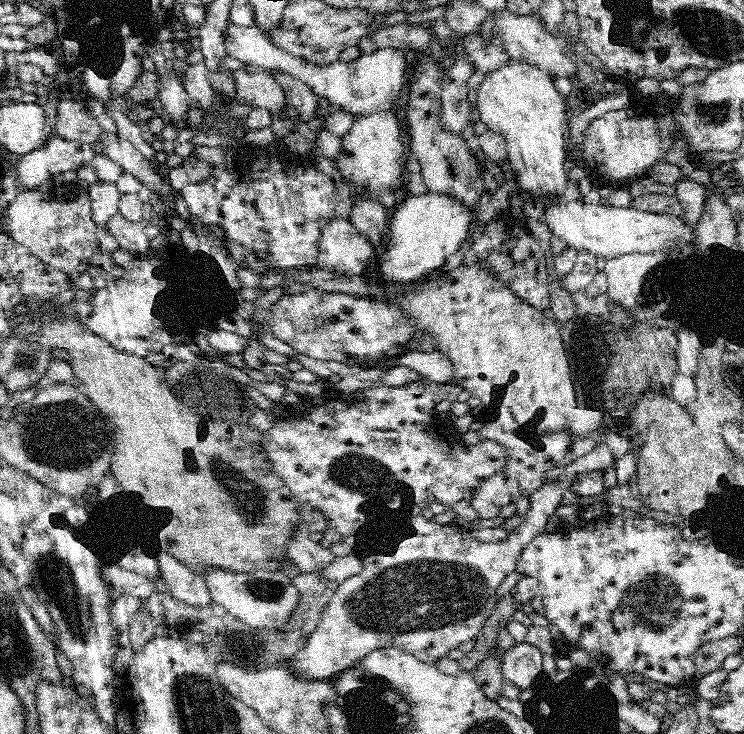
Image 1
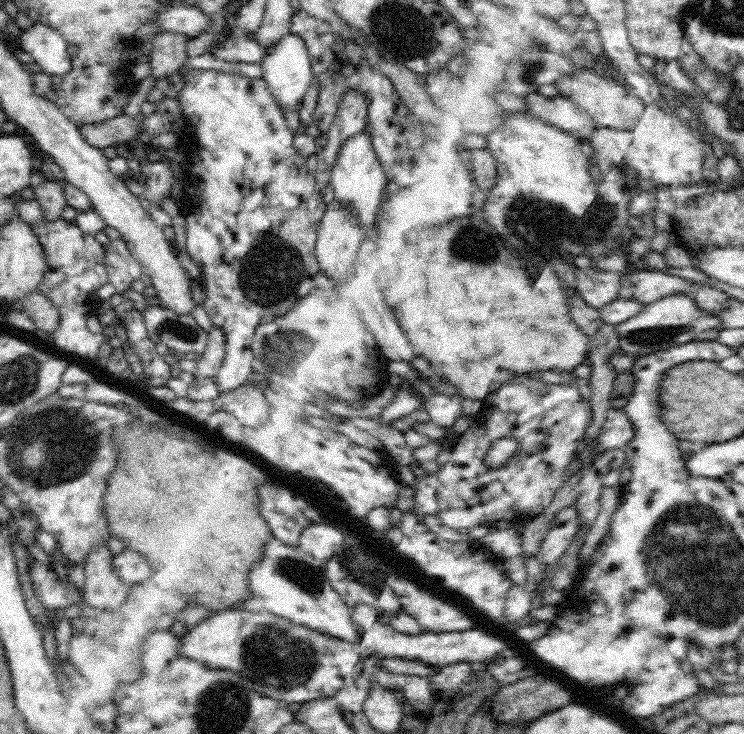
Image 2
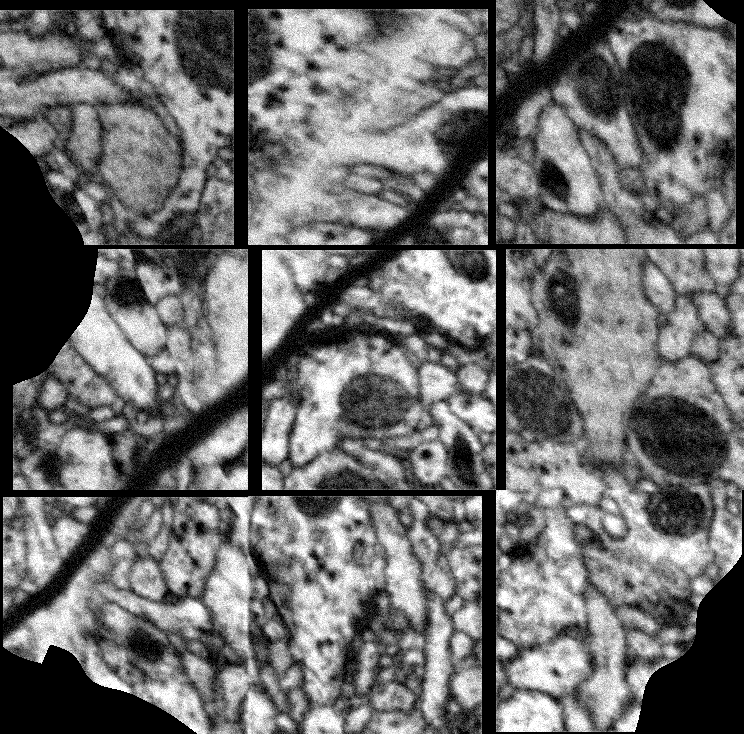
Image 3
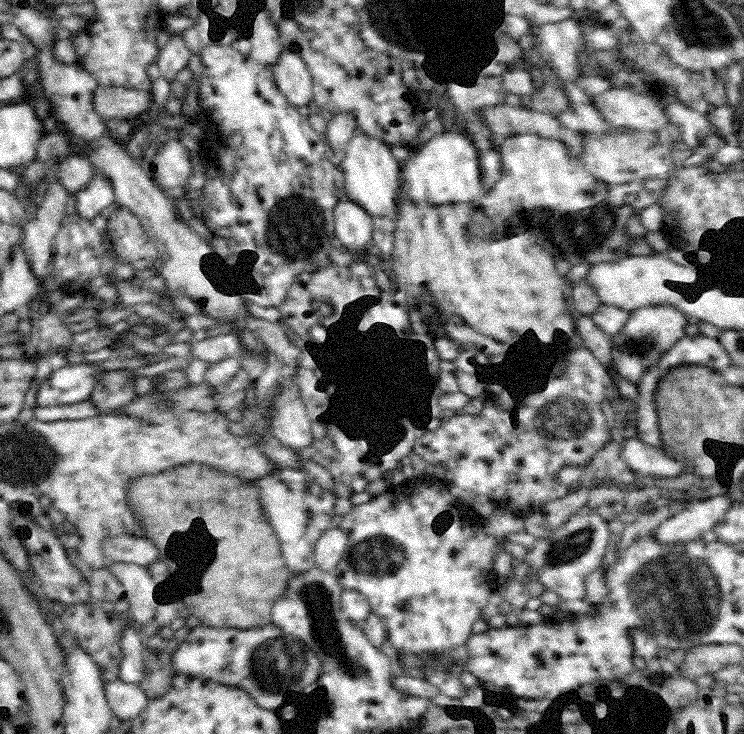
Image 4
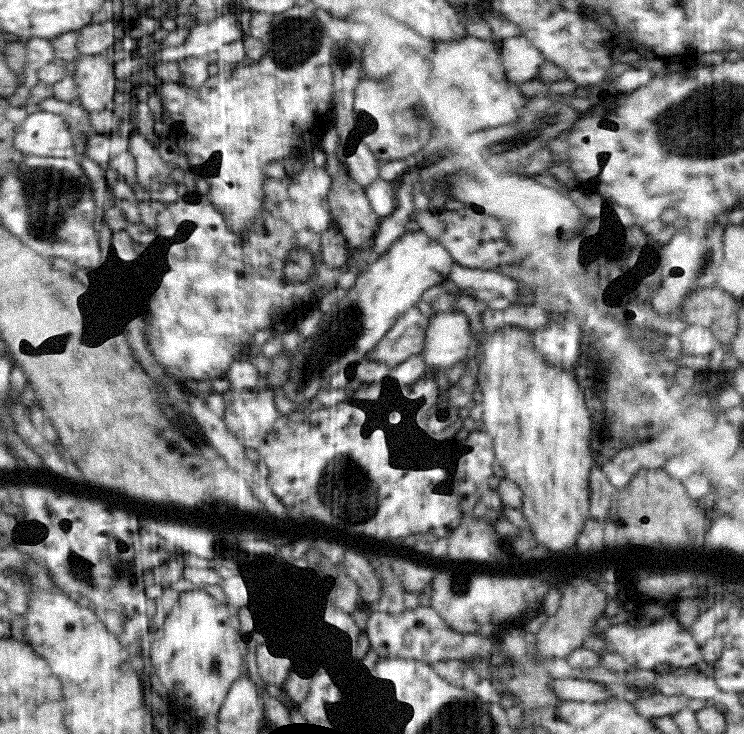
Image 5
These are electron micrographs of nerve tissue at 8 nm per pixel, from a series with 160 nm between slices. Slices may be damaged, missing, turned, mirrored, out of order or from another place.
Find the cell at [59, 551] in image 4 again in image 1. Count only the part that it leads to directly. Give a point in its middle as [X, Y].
[127, 582]

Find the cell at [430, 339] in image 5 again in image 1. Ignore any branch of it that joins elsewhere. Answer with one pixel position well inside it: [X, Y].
[432, 366]

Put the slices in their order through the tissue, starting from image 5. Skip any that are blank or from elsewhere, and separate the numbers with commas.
5, 1, 3, 2, 4

